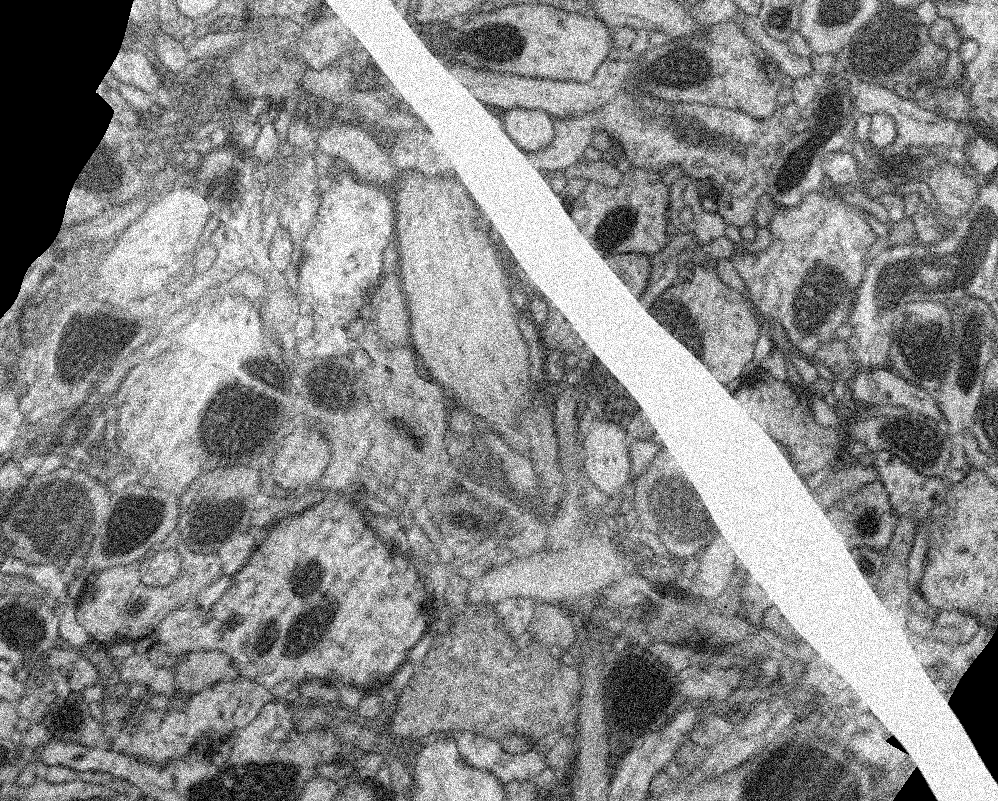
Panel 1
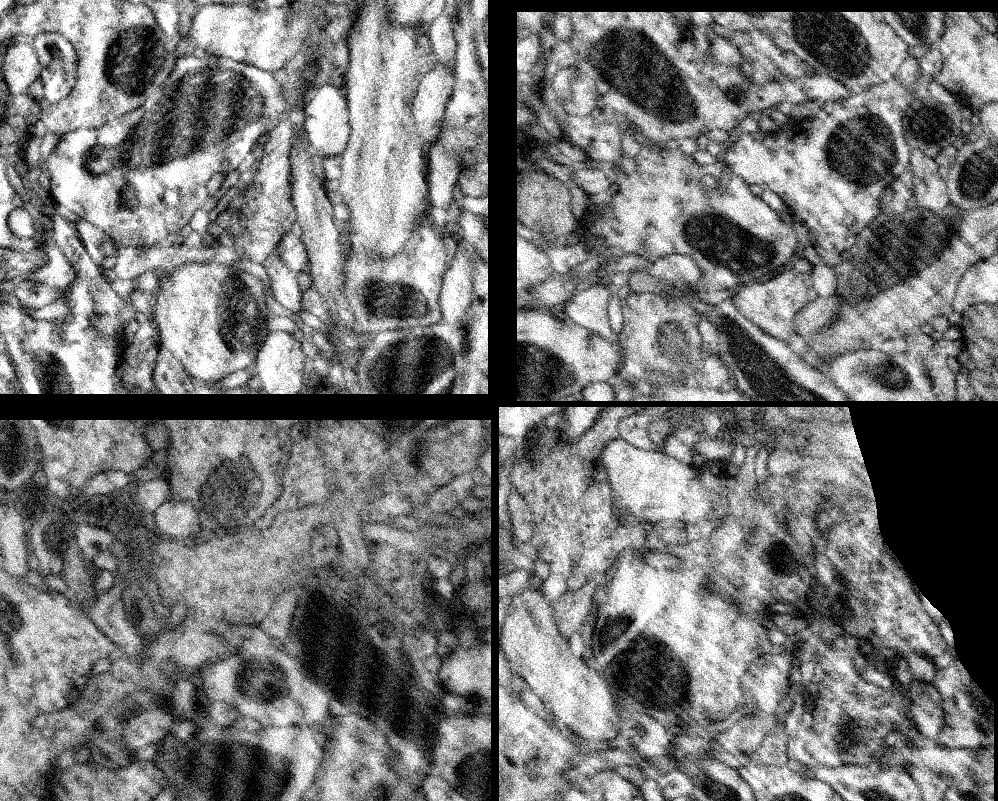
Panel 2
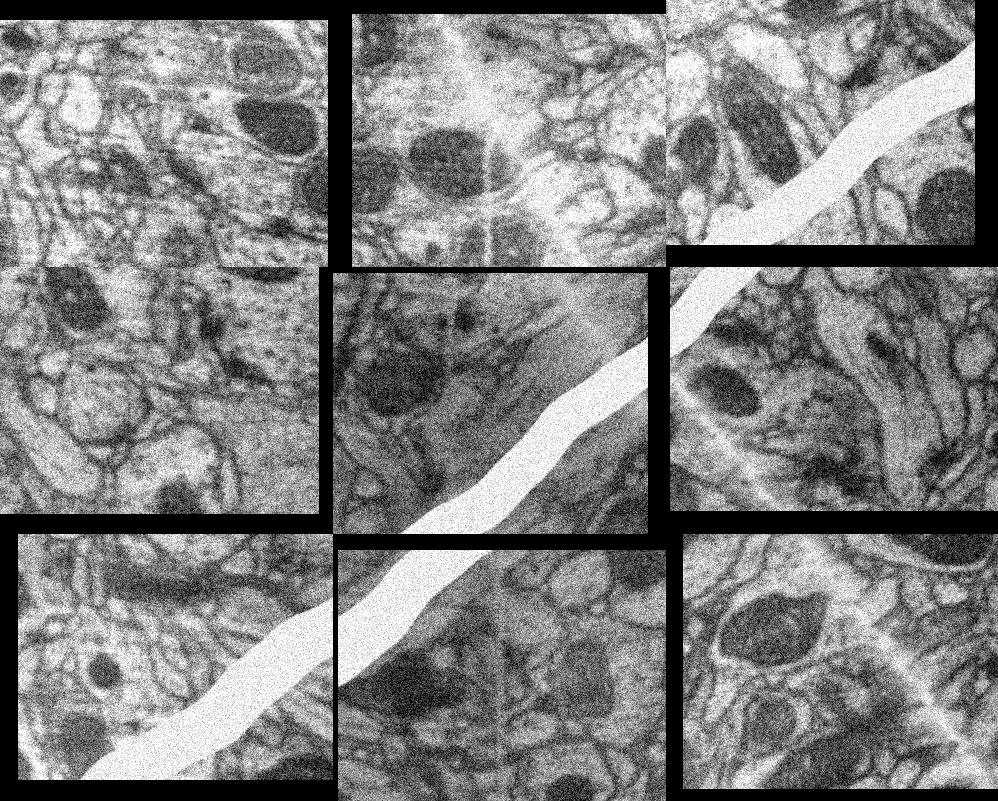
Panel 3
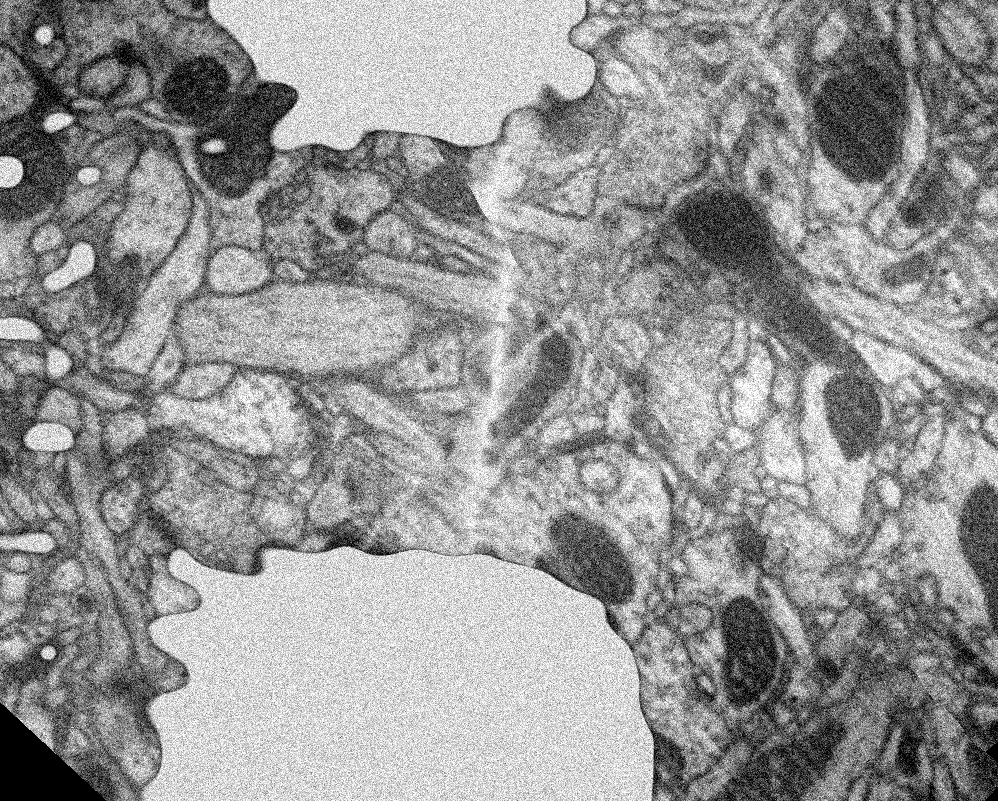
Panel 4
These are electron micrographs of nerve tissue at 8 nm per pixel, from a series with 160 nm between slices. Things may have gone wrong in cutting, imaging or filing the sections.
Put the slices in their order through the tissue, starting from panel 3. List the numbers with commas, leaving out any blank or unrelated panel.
3, 1, 4, 2

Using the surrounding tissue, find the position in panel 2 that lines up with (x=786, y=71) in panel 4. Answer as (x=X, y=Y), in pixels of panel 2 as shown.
(x=166, y=704)

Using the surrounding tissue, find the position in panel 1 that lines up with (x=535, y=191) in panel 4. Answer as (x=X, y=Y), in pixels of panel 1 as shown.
(x=597, y=484)

